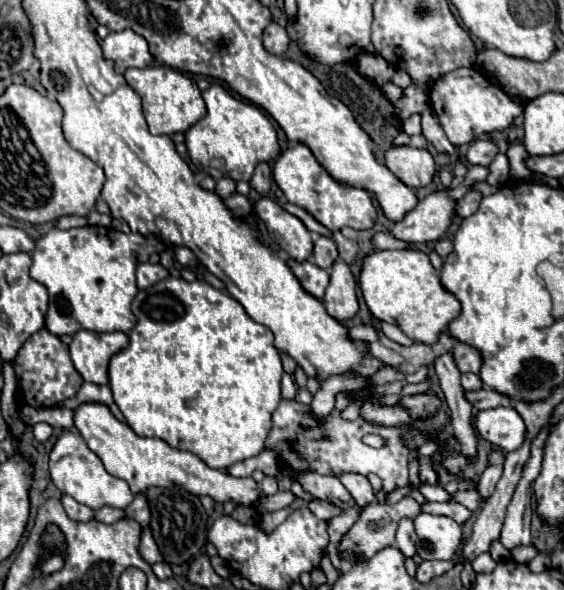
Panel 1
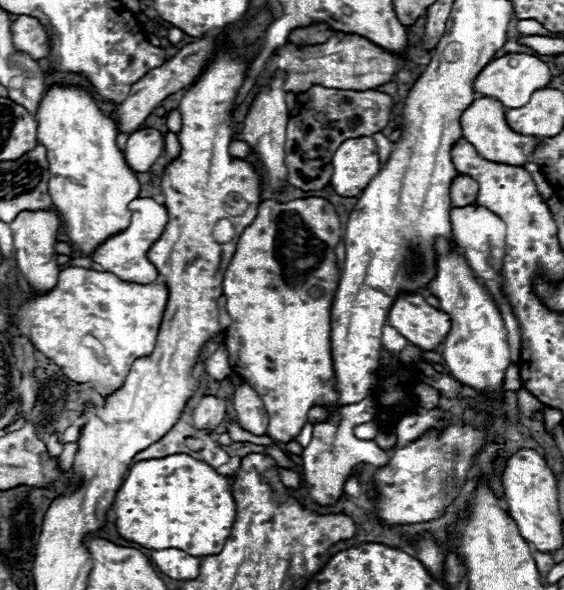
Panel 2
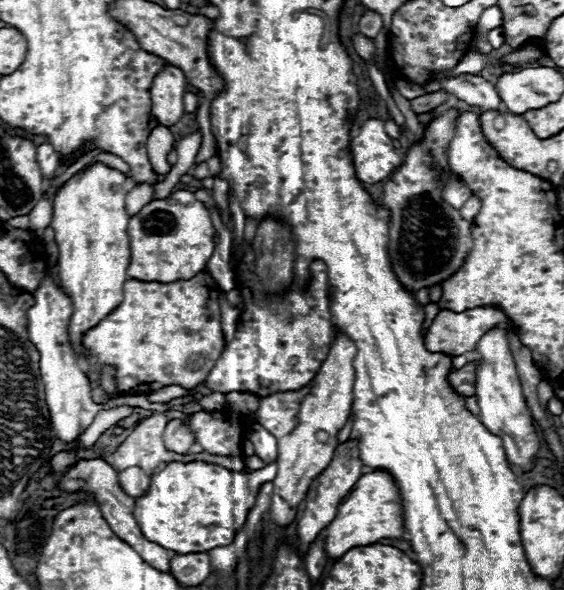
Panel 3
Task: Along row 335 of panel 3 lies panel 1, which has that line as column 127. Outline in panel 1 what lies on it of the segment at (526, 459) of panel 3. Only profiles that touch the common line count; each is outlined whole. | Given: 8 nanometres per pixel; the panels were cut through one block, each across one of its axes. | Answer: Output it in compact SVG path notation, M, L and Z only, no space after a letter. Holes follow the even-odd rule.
M70 430L62 432L52 446L50 452L50 476L58 490L64 494L70 494L72 498L80 500L80 504L88 504L88 508L98 510L102 506L114 506L114 508L126 508L132 502L132 492L124 480L110 476L104 470L102 460L84 444L84 438L80 434L74 434Z

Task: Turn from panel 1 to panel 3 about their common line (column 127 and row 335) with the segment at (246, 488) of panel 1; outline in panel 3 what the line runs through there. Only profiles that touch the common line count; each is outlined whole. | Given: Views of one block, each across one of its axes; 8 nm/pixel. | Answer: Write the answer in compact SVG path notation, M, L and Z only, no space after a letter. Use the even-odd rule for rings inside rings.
M474 308L468 312L440 310L424 334L424 344L430 352L458 356L472 352L480 336L508 318L496 308Z

